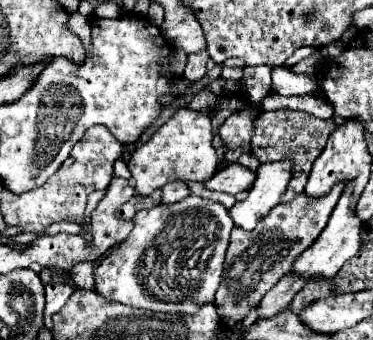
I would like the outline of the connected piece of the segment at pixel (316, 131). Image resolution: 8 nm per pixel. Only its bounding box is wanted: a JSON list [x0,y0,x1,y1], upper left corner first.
[252,110,336,202]

